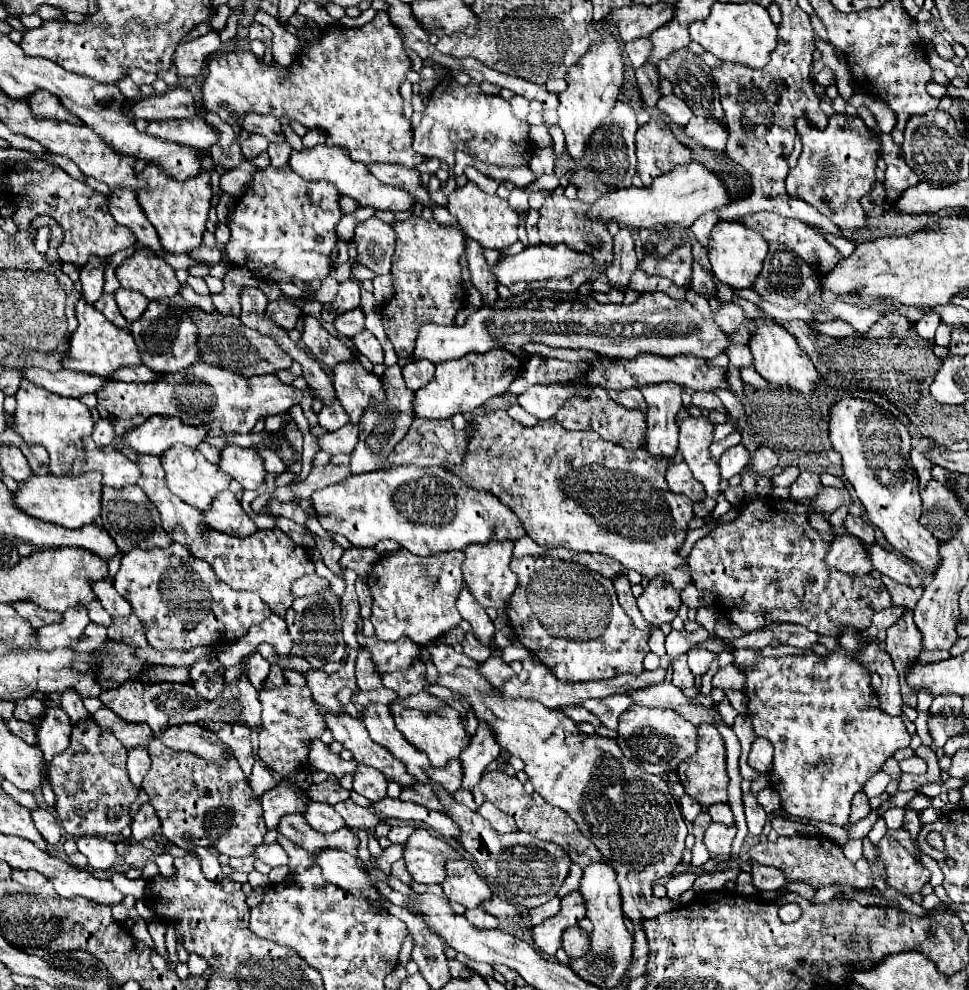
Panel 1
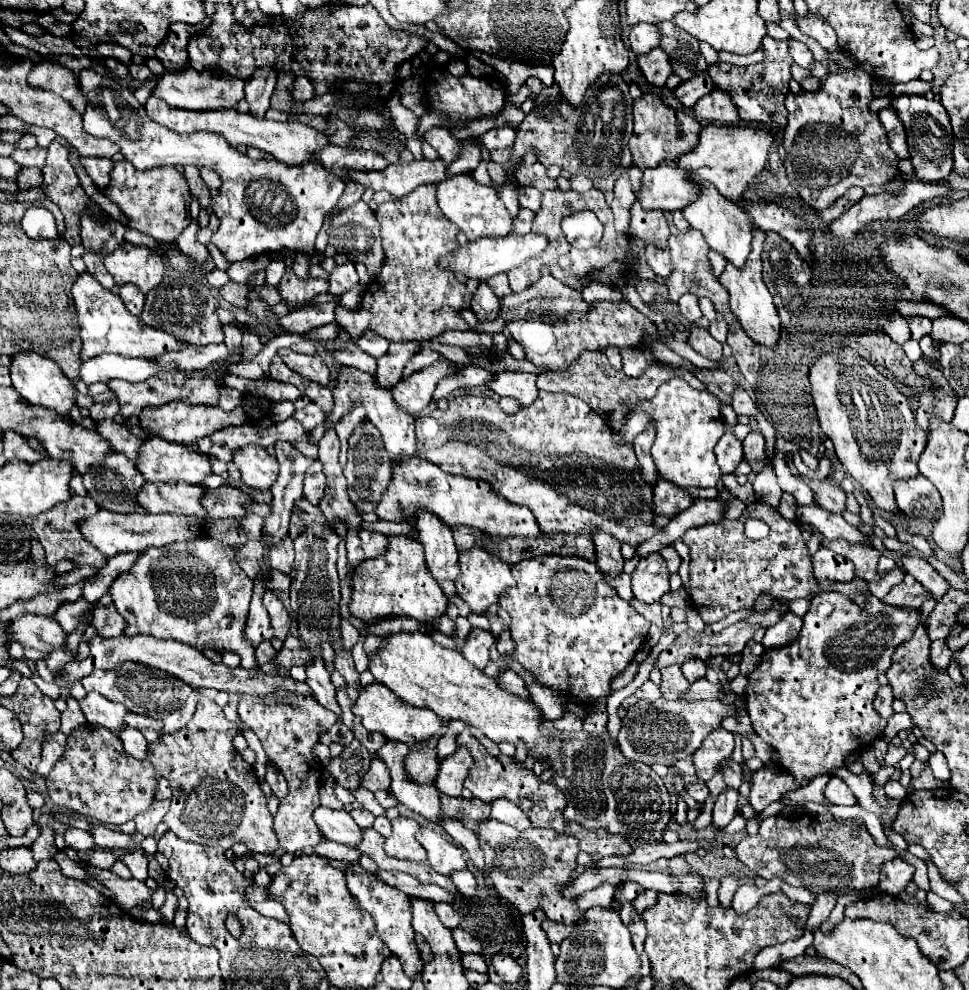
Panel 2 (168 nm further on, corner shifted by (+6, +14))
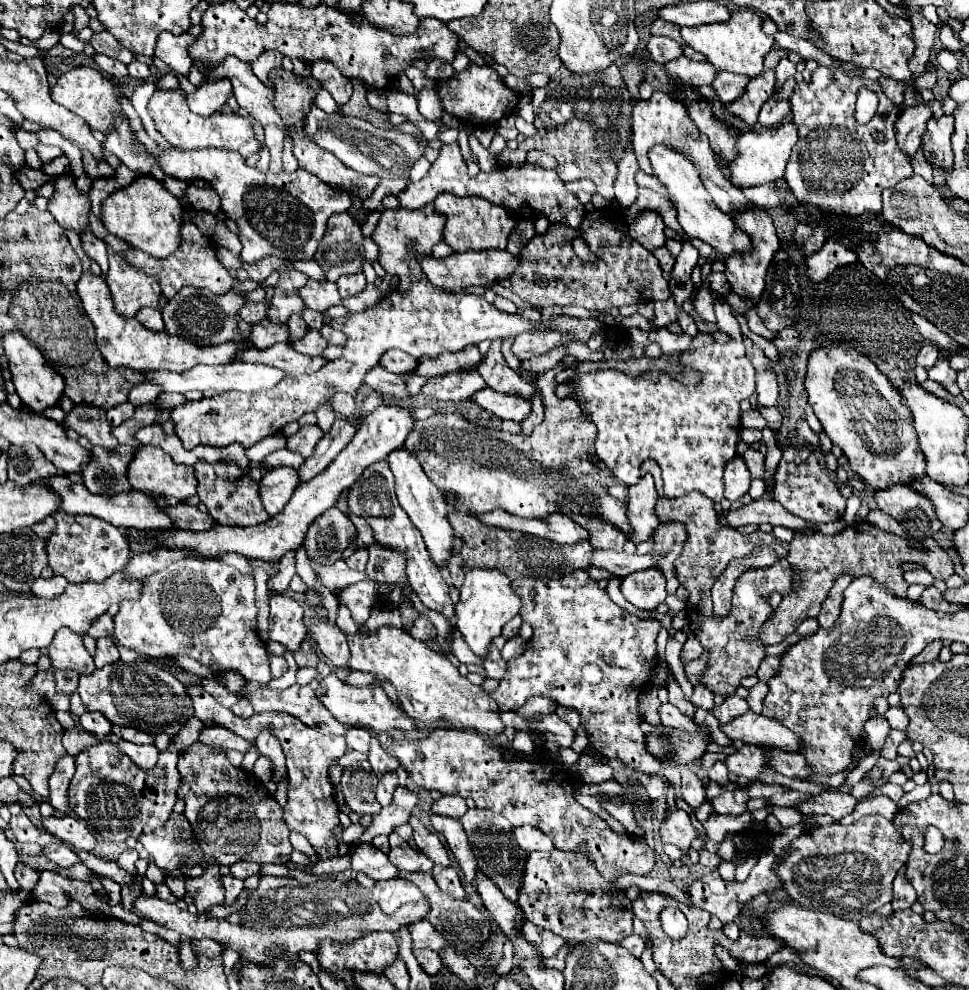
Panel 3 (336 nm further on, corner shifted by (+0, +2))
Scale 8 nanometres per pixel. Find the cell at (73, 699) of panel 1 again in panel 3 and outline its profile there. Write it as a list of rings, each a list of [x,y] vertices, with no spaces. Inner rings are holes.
[[[75,726],[75,728],[71,728],[71,730],[65,730],[65,734],[63,734],[63,746],[65,746],[67,754],[77,756],[77,752],[89,748],[89,746],[95,742],[93,738],[95,738],[93,734],[89,734],[89,732],[85,732],[83,728]]]

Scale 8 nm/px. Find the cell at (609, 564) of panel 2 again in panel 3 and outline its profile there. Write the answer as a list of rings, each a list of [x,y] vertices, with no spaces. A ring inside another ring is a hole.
[[[573,514],[571,520],[575,520],[579,526],[583,526],[589,532],[589,542],[593,548],[623,552],[623,544],[627,540],[611,524],[601,524],[601,520],[585,520],[585,516],[577,516],[577,514]]]

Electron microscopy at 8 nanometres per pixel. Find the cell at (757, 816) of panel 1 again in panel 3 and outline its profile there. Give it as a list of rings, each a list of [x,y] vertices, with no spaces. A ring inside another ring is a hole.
[[[715,762],[715,766],[709,770],[709,778],[711,778],[713,782],[717,782],[719,786],[729,784],[729,772],[727,772],[725,764],[723,764],[723,762]]]

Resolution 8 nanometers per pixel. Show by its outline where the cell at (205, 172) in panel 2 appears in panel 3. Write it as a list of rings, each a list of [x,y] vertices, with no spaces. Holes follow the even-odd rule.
[[[189,184],[187,198],[201,212],[211,212],[215,216],[221,212],[221,200],[213,188],[197,188],[195,184]]]

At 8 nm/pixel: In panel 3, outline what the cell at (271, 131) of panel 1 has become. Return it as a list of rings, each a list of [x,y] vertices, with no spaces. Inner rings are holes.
[[[219,78],[213,82],[205,80],[193,92],[183,90],[183,96],[193,114],[201,118],[209,118],[223,110],[227,100],[233,96],[233,88],[229,78]]]

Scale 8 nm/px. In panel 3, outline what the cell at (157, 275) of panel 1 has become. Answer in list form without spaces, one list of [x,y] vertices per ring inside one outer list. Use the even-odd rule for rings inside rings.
[[[109,256],[107,286],[121,316],[133,318],[145,306],[159,306],[161,288],[155,276],[131,266],[123,256]]]

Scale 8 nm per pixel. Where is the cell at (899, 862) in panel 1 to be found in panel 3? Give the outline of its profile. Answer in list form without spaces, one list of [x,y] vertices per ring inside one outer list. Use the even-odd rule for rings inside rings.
[[[897,876],[893,882],[893,900],[891,906],[893,910],[903,910],[903,908],[911,908],[911,904],[917,902],[917,894],[915,888],[909,884],[909,880],[905,876]]]

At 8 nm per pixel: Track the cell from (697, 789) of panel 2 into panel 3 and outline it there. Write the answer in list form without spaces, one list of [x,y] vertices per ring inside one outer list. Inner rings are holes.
[[[683,770],[681,774],[681,790],[683,790],[683,800],[691,806],[691,808],[701,808],[705,802],[705,788],[701,784],[701,780],[697,778],[697,774]]]

